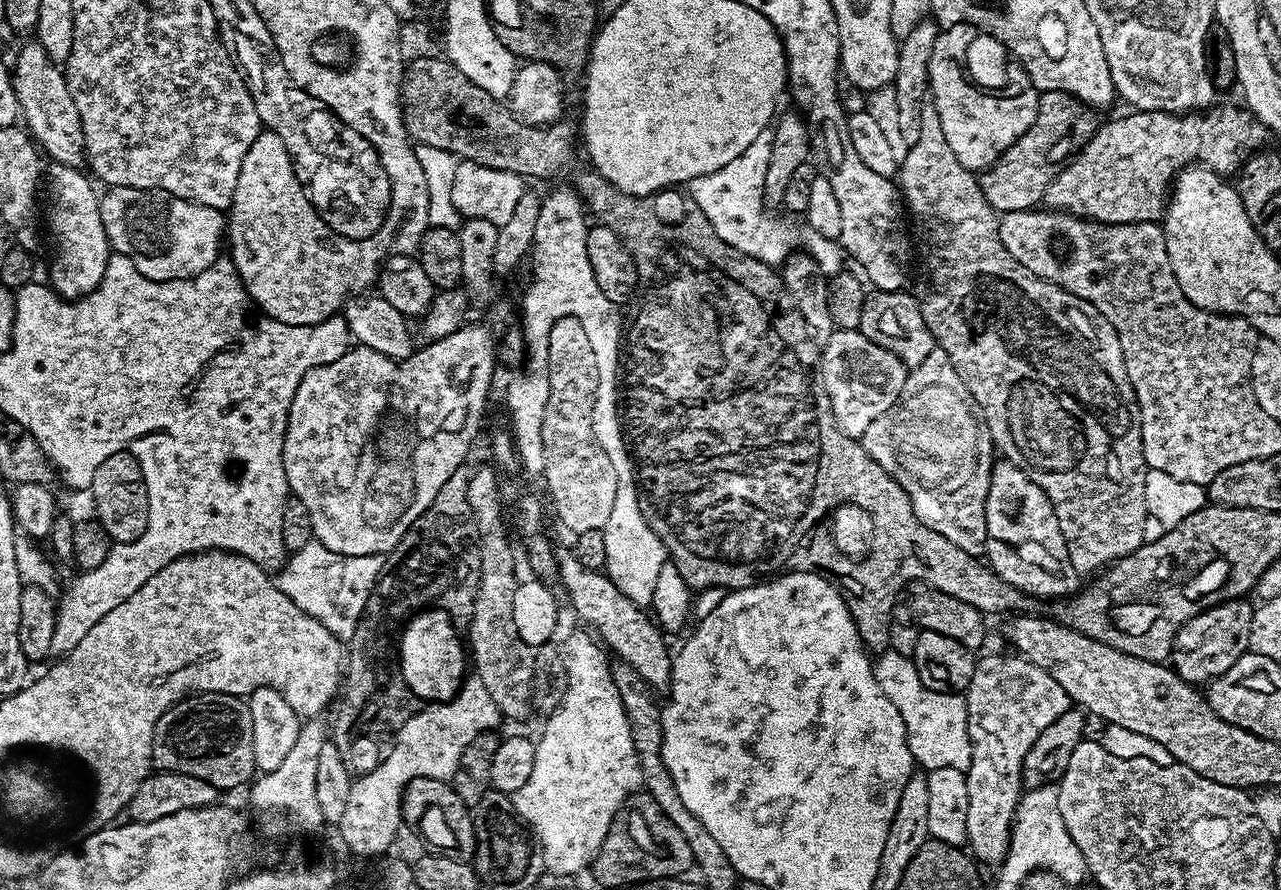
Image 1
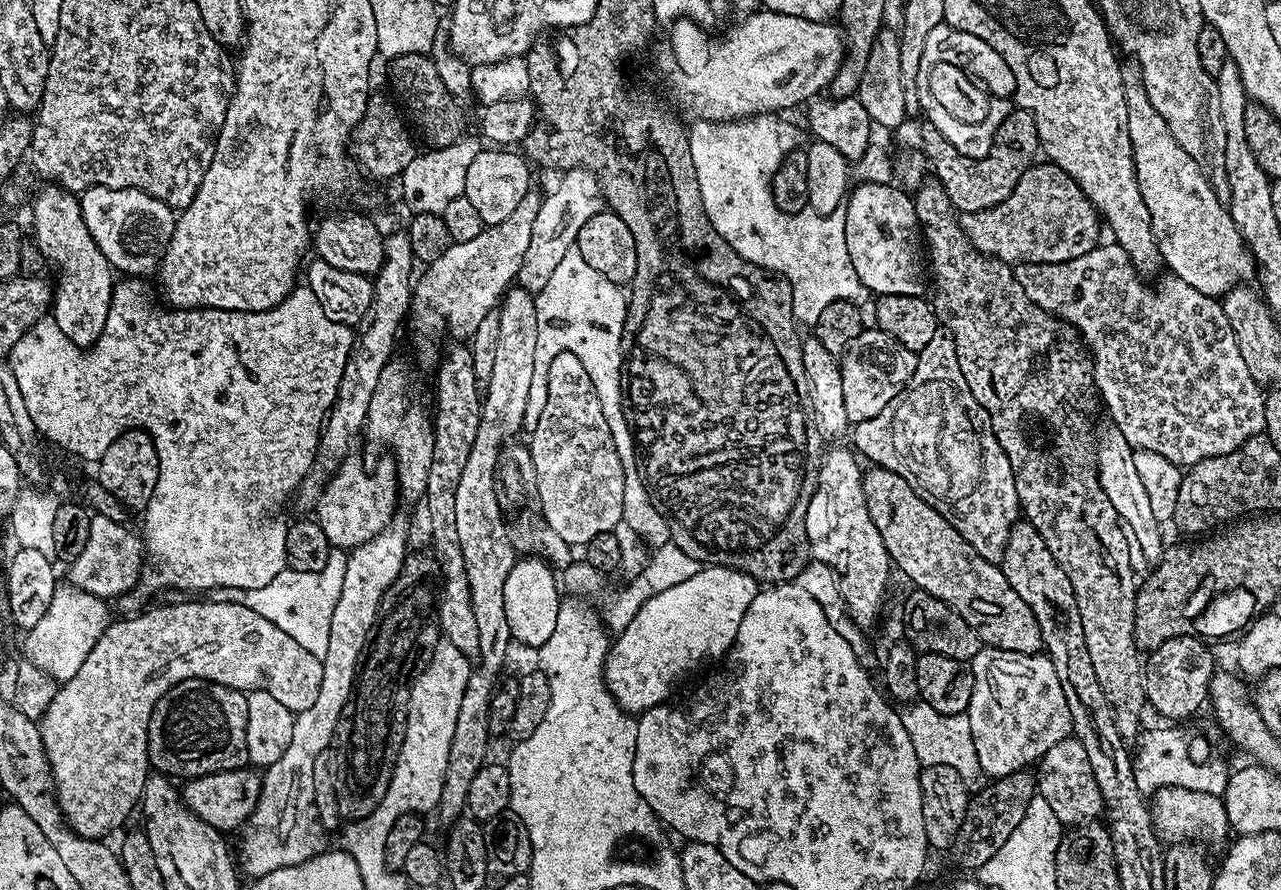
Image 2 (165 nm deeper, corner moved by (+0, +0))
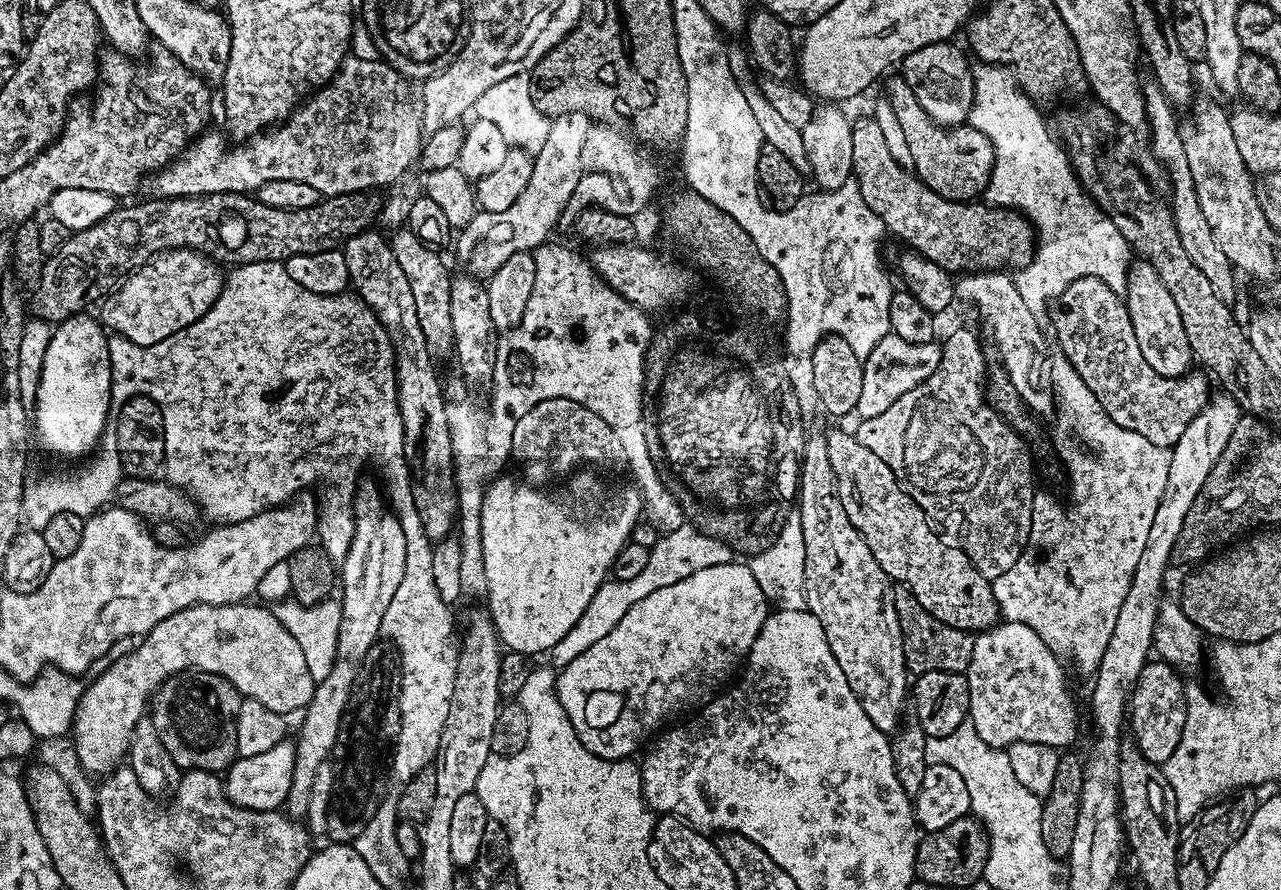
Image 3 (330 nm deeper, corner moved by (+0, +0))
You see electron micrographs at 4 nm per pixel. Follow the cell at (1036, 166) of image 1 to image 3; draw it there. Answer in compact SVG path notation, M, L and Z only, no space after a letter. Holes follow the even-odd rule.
M889 75L883 81L883 99L890 102L895 117L902 126L902 135L910 145L910 158L915 175L924 181L924 185L934 190L942 198L957 202L972 202L985 191L992 176L994 150L990 138L984 132L971 126L945 126L936 123L922 110L916 100L914 90L904 81L903 75Z

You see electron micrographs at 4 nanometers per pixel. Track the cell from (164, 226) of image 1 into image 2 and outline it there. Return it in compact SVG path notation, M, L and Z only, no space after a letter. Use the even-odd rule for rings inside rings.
M94 186L85 188L79 193L78 199L82 210L82 222L86 222L86 230L90 230L98 250L102 250L102 254L117 273L124 272L120 274L128 278L144 278L147 272L155 273L159 269L164 252L176 229L177 213L170 205L137 188Z

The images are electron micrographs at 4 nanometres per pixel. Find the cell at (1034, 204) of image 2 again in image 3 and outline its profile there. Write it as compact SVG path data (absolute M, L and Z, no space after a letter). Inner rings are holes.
M875 115L855 117L852 137L852 175L858 182L858 190L862 190L864 207L898 239L905 240L911 251L919 252L949 274L961 271L959 268L964 264L964 256L973 260L980 270L1019 270L1035 256L1036 229L1027 216L984 202L957 202L942 198L926 187L919 176L909 169L900 168L898 162L890 158L890 150Z

